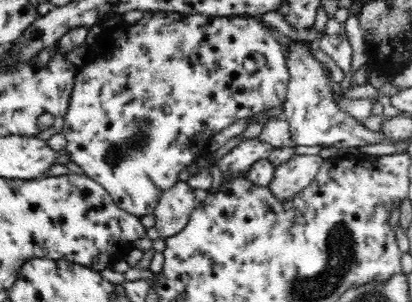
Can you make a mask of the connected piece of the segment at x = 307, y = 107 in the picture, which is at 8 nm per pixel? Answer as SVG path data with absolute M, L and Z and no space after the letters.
M297 42L287 49L290 78L283 102L283 117L289 125L290 137L294 148L305 146L336 147L336 149L358 149L377 144L395 144L384 134L372 132L359 123L332 101L332 92L322 70L323 64L316 61L310 53L310 44Z

